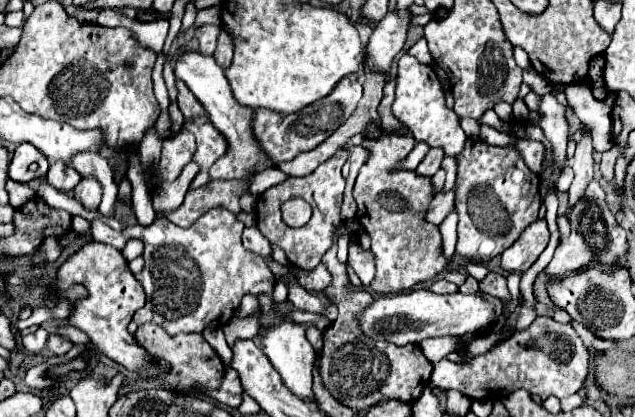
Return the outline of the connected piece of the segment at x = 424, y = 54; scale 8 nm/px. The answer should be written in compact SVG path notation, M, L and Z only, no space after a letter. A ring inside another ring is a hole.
M420 38L420 40L408 50L408 54L414 54L422 64L432 64L432 62L434 62L434 60L432 60L432 54L430 54L430 50L428 50L426 38Z

